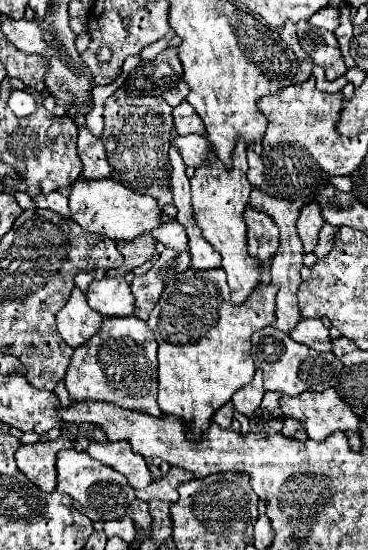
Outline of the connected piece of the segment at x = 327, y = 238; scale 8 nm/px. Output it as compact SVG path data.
M324 225L322 231L320 231L320 241L314 249L314 255L318 259L324 259L324 255L328 255L328 251L332 249L334 245L334 233L336 233L336 227L330 227L330 225Z

